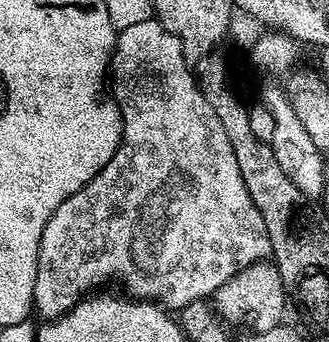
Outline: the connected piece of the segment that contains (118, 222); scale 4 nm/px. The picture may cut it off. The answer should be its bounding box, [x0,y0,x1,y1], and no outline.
[33,18,271,319]

